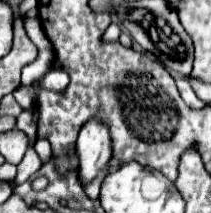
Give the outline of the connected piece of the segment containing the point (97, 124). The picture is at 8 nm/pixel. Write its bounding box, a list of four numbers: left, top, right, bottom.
[76,117,112,187]

